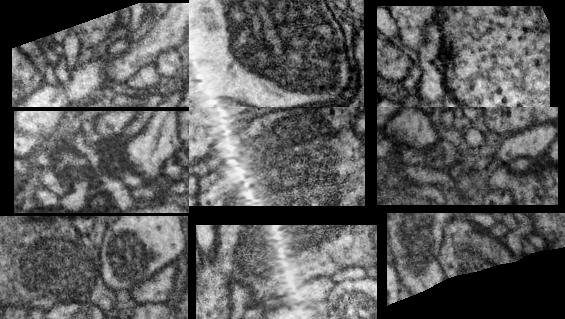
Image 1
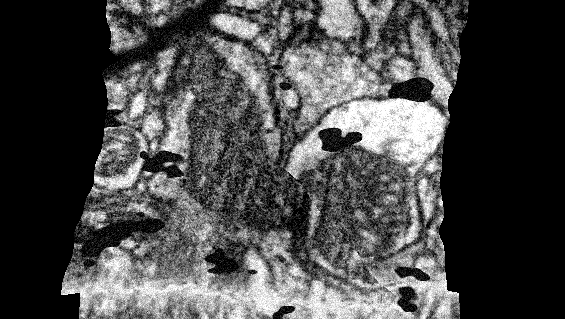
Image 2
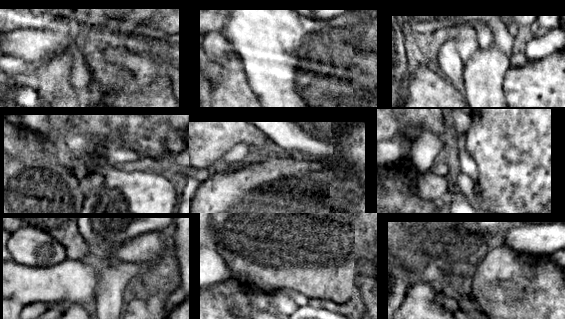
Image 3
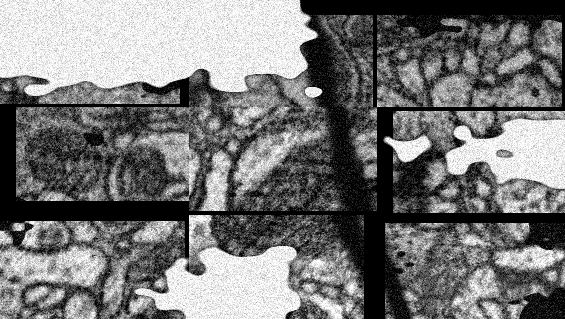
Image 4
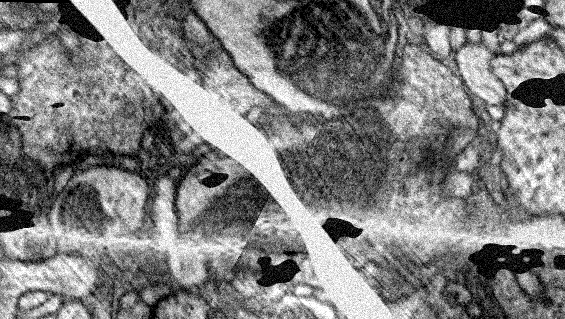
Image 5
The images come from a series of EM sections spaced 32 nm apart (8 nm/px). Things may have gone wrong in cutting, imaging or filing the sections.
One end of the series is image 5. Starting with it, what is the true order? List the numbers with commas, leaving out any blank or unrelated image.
5, 4, 3, 2, 1

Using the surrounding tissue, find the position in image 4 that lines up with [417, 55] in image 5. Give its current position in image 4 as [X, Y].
[386, 92]

